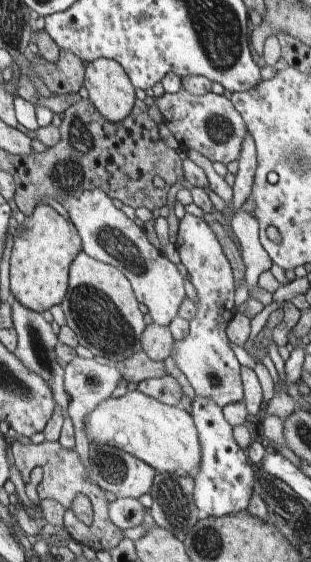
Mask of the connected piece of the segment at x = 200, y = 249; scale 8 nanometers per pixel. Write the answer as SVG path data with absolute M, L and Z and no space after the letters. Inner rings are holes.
M189 212L179 222L175 245L187 268L188 277L197 290L198 301L194 319L189 322L190 334L185 339L174 341L171 356L190 381L197 396L211 398L223 408L227 404L241 402L245 397L242 366L235 358L230 346L232 343L226 334L227 324L235 315L232 303L235 301L236 287L233 285L229 260L209 224Z

